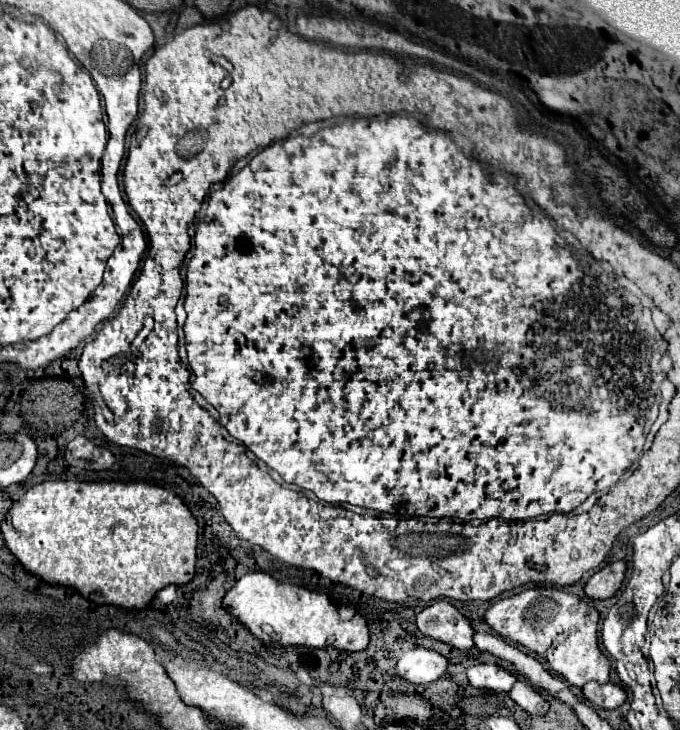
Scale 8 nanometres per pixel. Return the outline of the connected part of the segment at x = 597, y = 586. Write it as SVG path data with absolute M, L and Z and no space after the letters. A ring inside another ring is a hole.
M618 560L618 562L610 562L608 566L604 566L602 570L598 570L584 586L584 592L588 598L596 600L604 600L604 598L610 598L614 596L622 582L624 582L624 576L626 576L626 562Z

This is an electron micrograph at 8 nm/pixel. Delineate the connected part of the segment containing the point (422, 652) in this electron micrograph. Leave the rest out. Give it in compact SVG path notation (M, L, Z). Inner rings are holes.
M414 648L408 650L396 664L396 674L412 684L436 682L448 668L448 660L436 650Z

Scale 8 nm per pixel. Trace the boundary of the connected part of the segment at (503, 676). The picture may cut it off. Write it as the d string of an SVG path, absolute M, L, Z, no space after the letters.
M476 664L468 668L468 682L474 688L488 688L494 692L508 692L516 676L498 664Z

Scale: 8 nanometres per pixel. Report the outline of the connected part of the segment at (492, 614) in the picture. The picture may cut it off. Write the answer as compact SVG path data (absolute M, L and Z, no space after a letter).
M530 588L516 596L496 600L484 620L502 636L514 644L528 648L546 660L558 676L566 678L572 686L582 688L586 682L608 682L610 680L610 662L598 648L598 610L560 588Z

